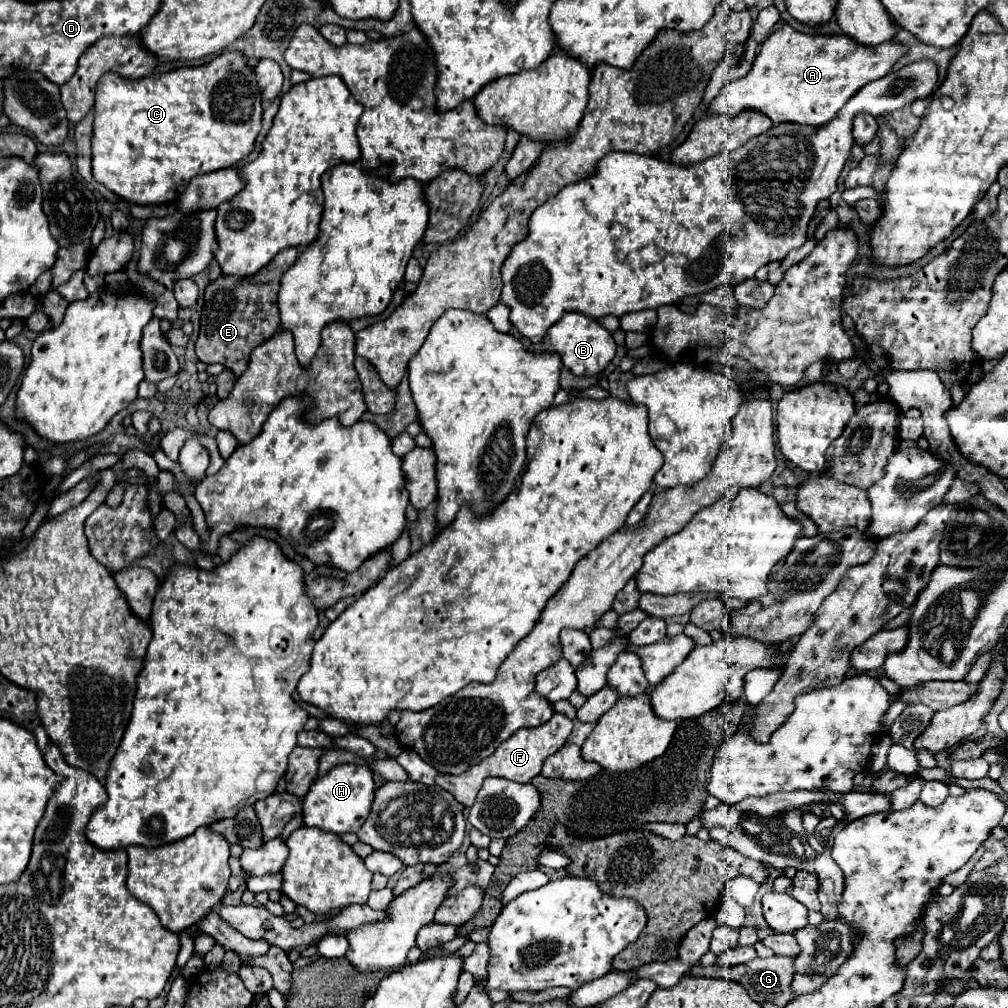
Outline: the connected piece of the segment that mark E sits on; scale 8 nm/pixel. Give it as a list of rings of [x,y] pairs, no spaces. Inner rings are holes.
[[[294,247],[282,249],[266,267],[250,277],[222,275],[206,287],[200,335],[196,341],[196,355],[204,363],[222,363],[236,375],[242,375],[248,367],[250,353],[262,339],[272,337],[280,329],[278,289],[282,275],[296,261],[298,251]]]

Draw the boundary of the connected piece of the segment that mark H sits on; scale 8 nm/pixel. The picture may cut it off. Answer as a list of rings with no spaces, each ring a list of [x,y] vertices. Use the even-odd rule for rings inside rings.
[[[356,763],[336,765],[332,771],[328,771],[328,775],[316,779],[310,791],[306,793],[304,805],[302,805],[304,825],[320,827],[336,835],[346,833],[346,831],[356,833],[370,813],[374,791],[376,791],[376,783],[374,783],[374,773],[370,771],[370,767],[356,765]]]

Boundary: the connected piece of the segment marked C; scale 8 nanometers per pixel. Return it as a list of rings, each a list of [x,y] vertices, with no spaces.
[[[226,51],[226,53],[218,55],[214,61],[200,65],[200,67],[178,67],[178,69],[170,69],[160,75],[150,75],[150,77],[140,77],[140,79],[128,79],[114,71],[108,71],[98,81],[94,111],[96,111],[96,117],[94,117],[94,137],[92,137],[92,175],[98,183],[106,185],[110,191],[120,195],[124,201],[138,203],[138,205],[170,203],[184,193],[184,189],[192,177],[196,177],[200,173],[210,173],[216,169],[232,167],[238,161],[246,159],[250,155],[250,151],[254,149],[254,141],[262,129],[262,93],[256,83],[254,69],[248,65],[246,57],[240,51]]]

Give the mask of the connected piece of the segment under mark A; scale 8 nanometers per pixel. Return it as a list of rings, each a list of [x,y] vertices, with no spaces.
[[[784,23],[764,41],[750,73],[744,79],[728,83],[712,101],[708,113],[732,117],[742,109],[756,109],[768,115],[774,123],[792,121],[804,125],[824,125],[860,87],[888,75],[894,63],[906,53],[908,47],[894,41],[868,47],[844,33],[806,35]]]

